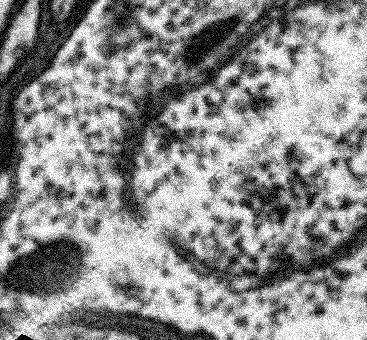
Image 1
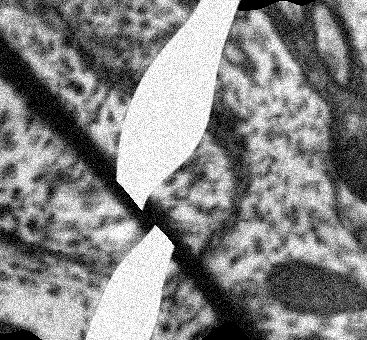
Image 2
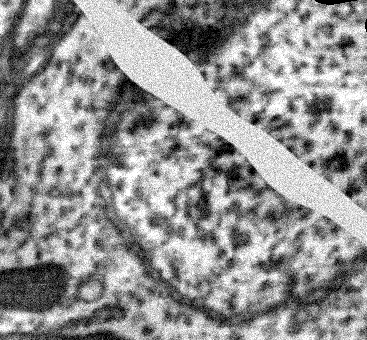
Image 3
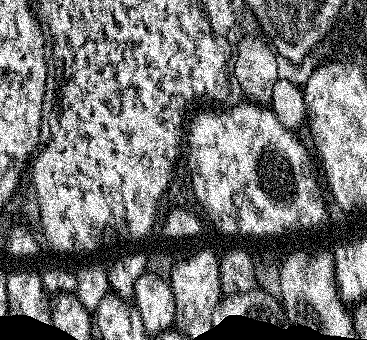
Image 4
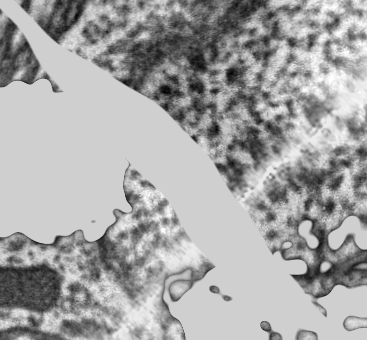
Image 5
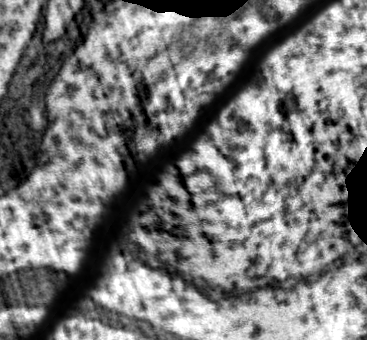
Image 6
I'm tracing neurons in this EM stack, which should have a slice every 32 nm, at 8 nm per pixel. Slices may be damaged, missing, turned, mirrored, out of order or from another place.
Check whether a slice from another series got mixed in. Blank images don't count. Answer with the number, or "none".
4

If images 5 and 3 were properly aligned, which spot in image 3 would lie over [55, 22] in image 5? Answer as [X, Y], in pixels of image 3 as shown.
[53, 25]

